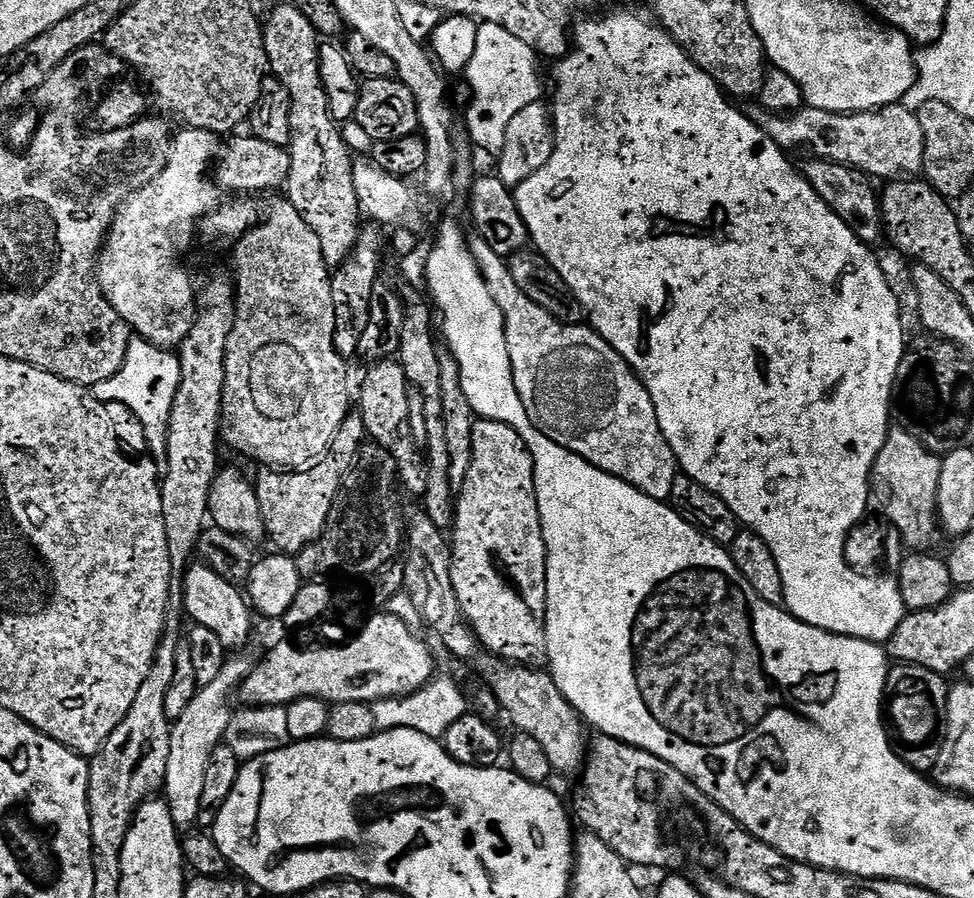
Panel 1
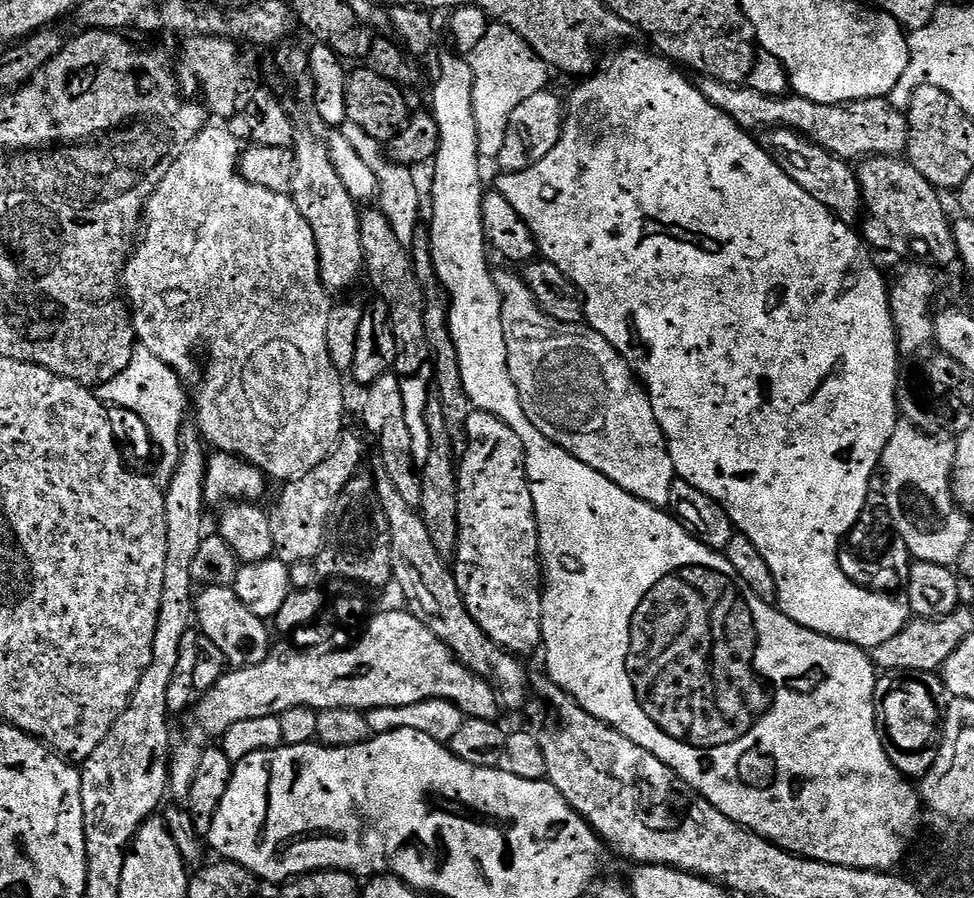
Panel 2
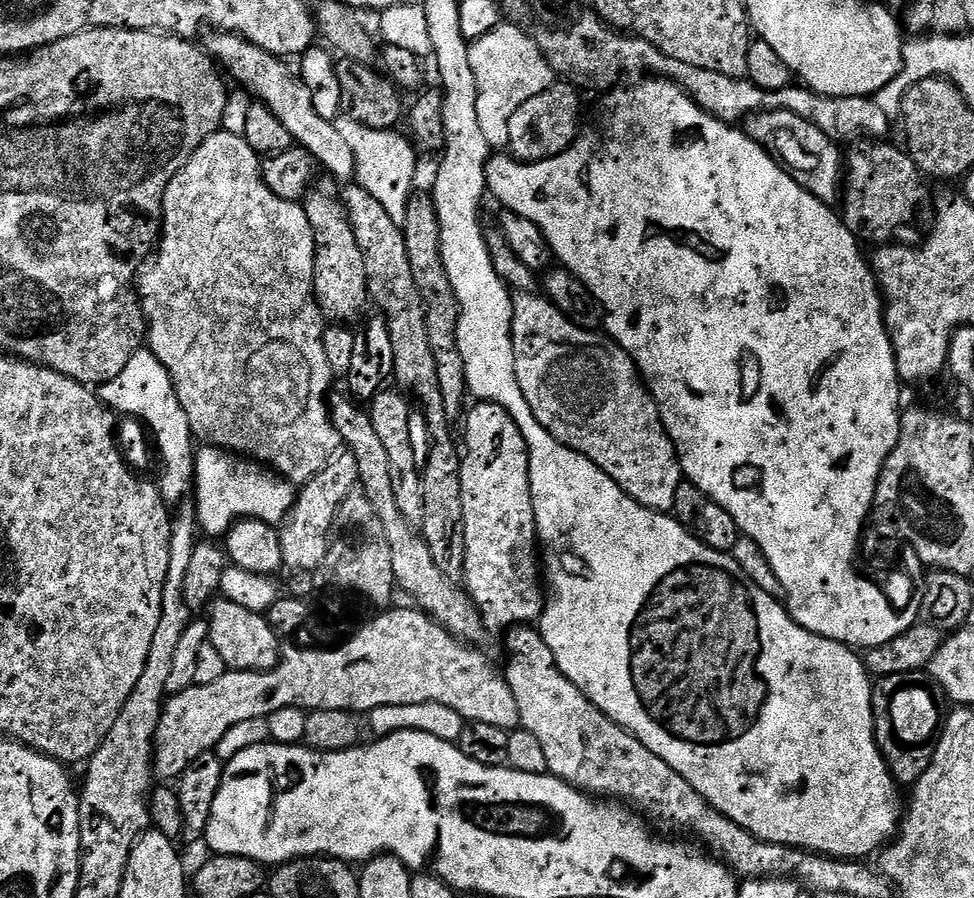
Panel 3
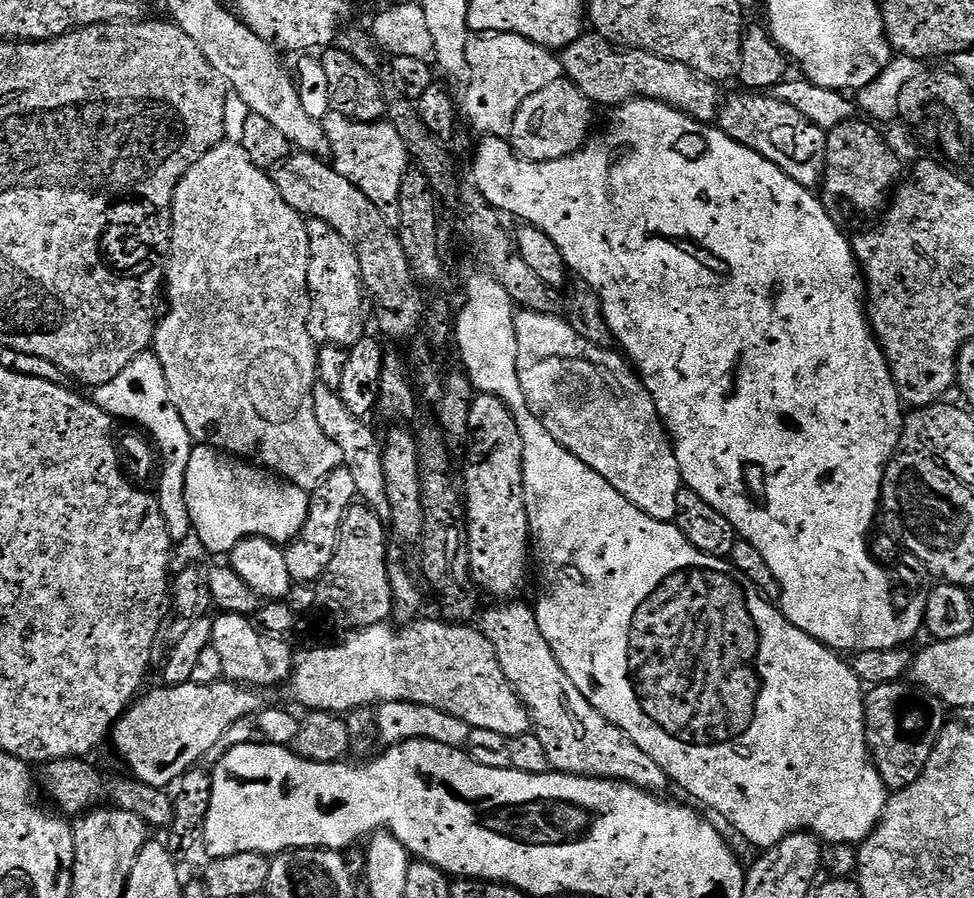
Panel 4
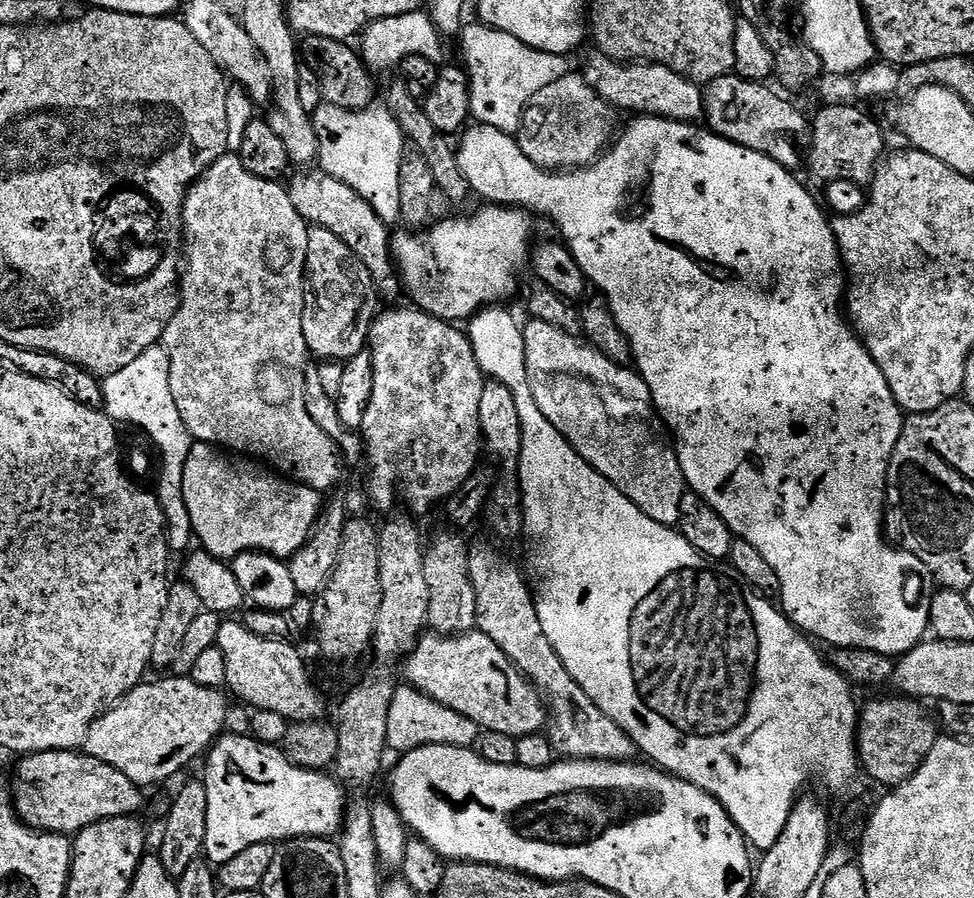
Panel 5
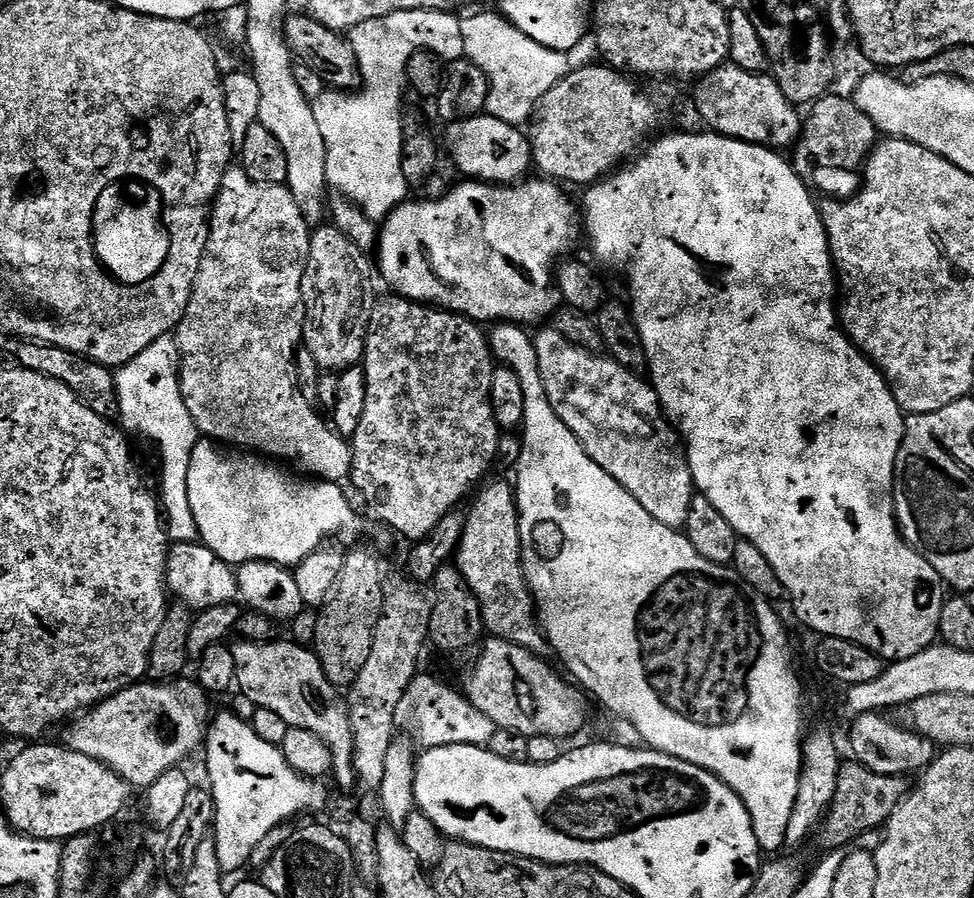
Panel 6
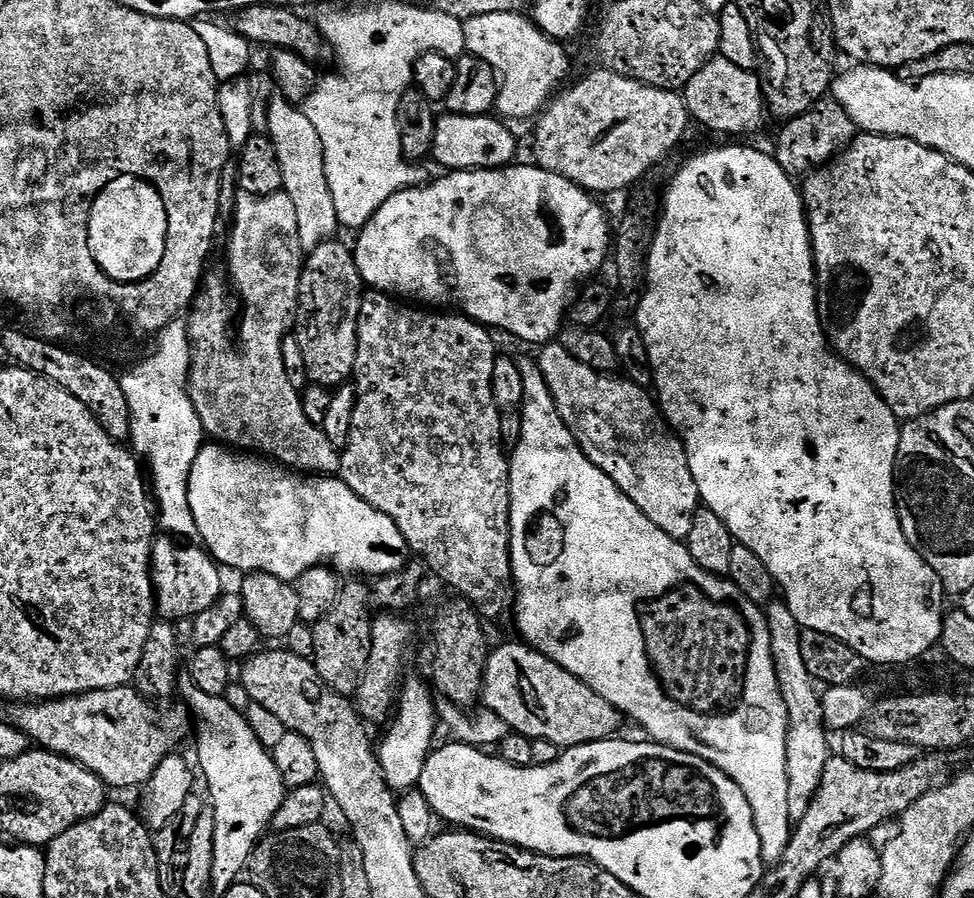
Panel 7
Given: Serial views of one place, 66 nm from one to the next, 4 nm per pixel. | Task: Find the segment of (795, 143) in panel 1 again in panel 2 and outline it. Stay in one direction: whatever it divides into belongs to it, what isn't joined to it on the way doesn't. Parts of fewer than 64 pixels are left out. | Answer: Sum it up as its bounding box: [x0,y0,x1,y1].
[698,78,908,162]

